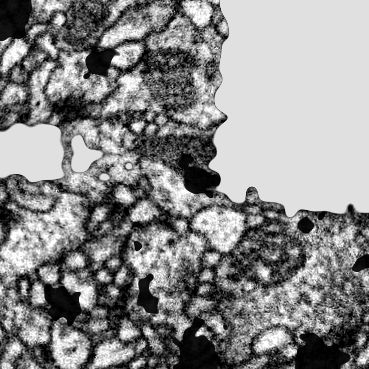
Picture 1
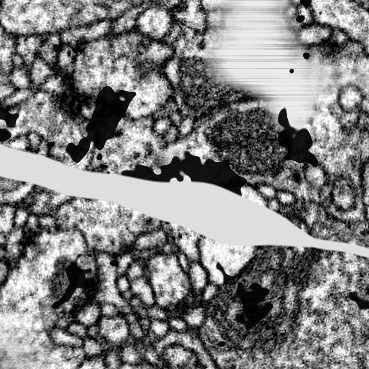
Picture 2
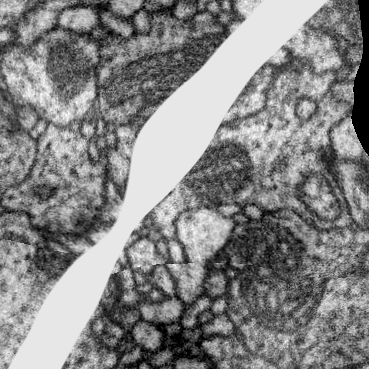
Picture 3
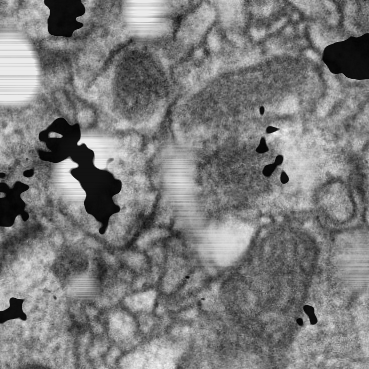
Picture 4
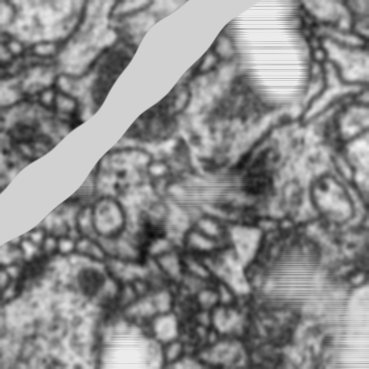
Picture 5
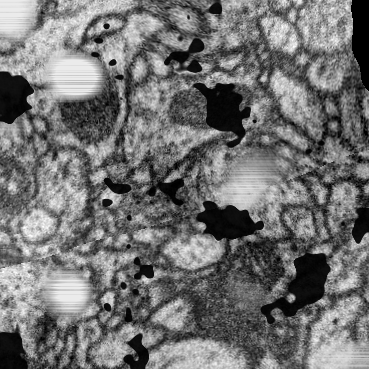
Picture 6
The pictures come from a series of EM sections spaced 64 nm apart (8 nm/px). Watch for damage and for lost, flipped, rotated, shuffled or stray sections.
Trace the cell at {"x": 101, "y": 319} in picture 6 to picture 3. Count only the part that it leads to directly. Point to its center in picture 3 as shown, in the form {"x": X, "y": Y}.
{"x": 158, "y": 314}

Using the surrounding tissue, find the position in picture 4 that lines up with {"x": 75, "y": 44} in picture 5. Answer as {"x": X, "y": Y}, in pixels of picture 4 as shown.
{"x": 87, "y": 39}

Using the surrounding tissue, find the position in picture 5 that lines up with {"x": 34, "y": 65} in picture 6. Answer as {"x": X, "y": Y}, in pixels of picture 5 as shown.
{"x": 69, "y": 60}

